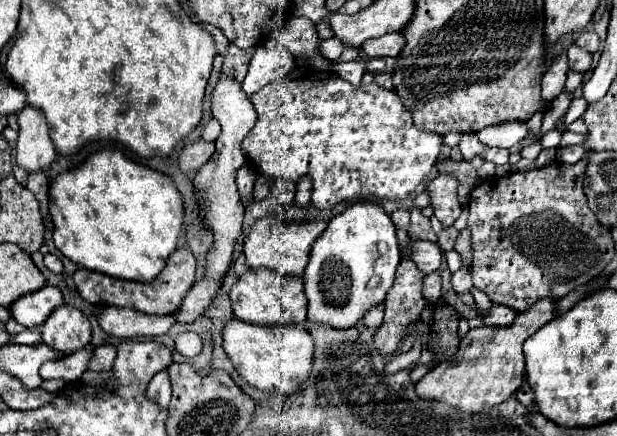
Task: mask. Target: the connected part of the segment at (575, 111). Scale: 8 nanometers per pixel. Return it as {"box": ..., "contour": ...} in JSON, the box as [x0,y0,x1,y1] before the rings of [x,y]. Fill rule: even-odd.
{"box":[557,98,587,130],"contour":[[[573,98],[573,100],[571,100],[571,106],[569,106],[569,110],[567,110],[567,114],[563,116],[563,126],[559,126],[557,130],[563,130],[563,128],[569,126],[571,122],[575,122],[575,120],[583,114],[585,106],[587,106],[587,102],[585,102],[583,98]]]}

